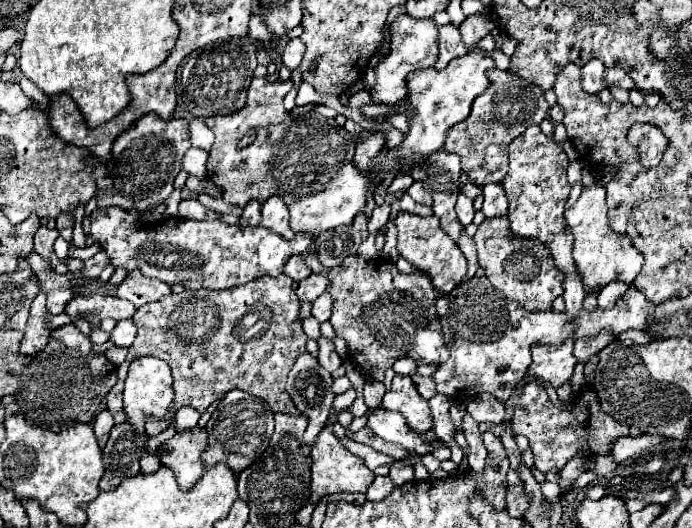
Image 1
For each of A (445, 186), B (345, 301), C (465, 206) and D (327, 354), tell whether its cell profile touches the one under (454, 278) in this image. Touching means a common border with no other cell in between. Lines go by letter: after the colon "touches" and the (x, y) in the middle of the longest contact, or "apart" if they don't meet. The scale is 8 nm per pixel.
A: touches (444, 230)
B: touches (431, 281)
C: apart
D: apart

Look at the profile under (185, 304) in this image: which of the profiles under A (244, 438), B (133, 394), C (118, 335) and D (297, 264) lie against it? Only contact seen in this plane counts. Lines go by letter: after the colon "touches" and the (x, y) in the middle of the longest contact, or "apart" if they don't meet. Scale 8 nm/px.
A: touches (252, 395)
B: touches (171, 386)
C: touches (136, 332)
D: touches (288, 277)

